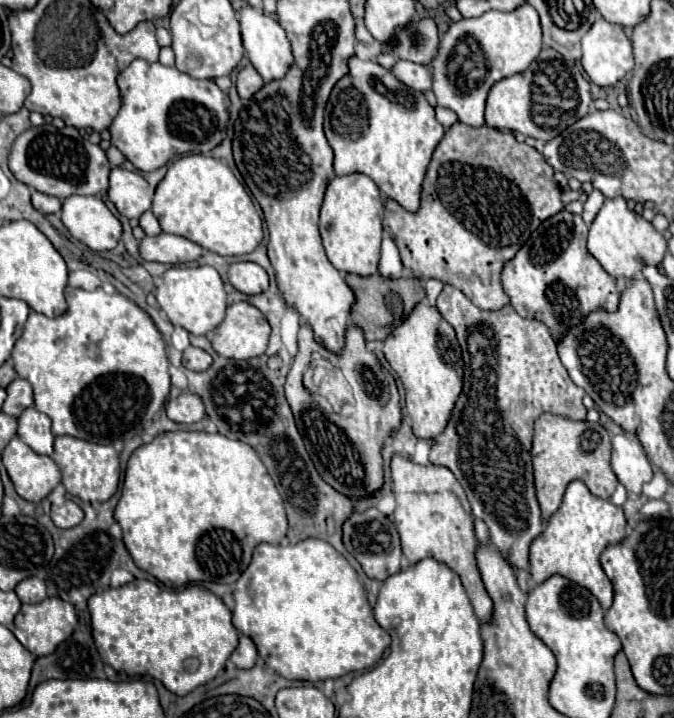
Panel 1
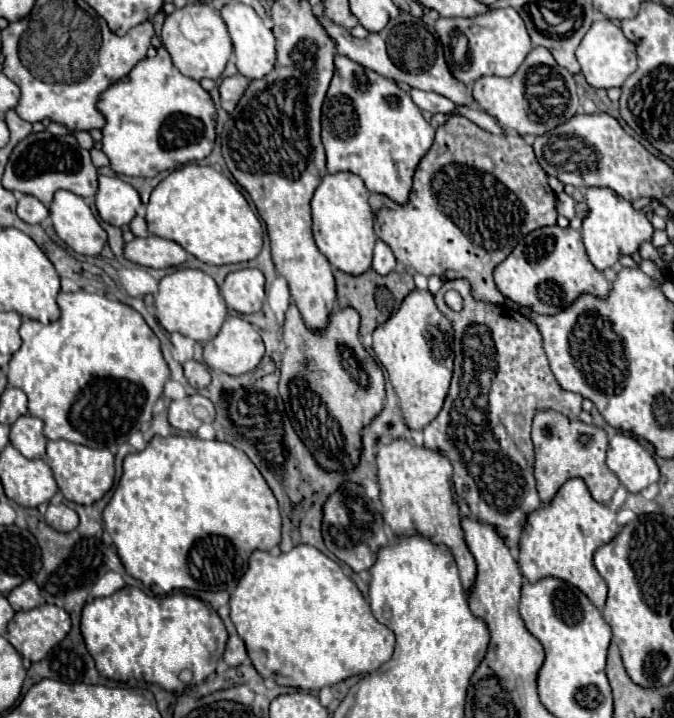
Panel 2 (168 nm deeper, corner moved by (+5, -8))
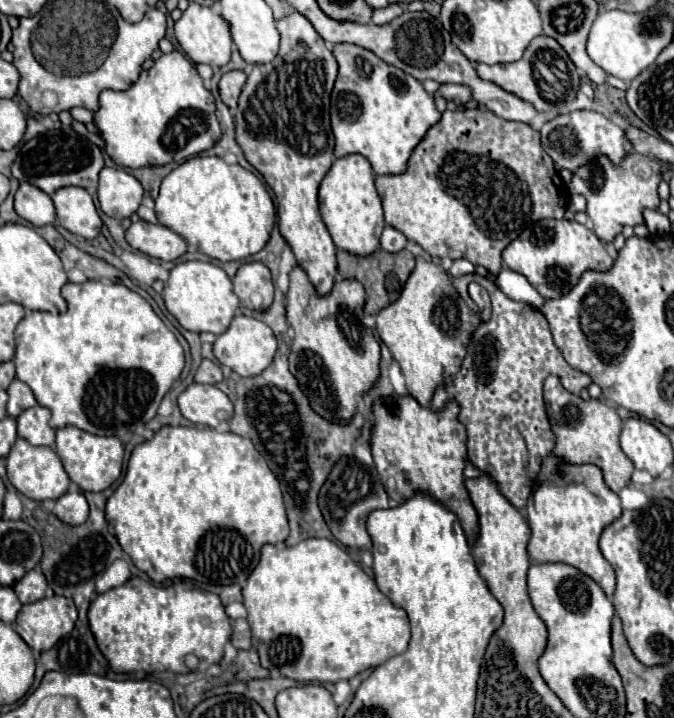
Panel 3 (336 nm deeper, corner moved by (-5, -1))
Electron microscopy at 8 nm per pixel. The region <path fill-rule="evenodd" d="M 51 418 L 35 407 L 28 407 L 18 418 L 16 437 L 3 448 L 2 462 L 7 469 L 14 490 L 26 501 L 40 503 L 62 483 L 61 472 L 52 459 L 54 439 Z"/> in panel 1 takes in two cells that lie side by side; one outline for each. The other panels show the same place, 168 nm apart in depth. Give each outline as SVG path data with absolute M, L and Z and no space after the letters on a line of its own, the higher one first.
M28 407L18 418L16 436L39 455L52 456L54 439L51 418L35 407Z
M19 436L12 437L1 454L14 490L26 501L39 504L62 483L52 456L35 453Z

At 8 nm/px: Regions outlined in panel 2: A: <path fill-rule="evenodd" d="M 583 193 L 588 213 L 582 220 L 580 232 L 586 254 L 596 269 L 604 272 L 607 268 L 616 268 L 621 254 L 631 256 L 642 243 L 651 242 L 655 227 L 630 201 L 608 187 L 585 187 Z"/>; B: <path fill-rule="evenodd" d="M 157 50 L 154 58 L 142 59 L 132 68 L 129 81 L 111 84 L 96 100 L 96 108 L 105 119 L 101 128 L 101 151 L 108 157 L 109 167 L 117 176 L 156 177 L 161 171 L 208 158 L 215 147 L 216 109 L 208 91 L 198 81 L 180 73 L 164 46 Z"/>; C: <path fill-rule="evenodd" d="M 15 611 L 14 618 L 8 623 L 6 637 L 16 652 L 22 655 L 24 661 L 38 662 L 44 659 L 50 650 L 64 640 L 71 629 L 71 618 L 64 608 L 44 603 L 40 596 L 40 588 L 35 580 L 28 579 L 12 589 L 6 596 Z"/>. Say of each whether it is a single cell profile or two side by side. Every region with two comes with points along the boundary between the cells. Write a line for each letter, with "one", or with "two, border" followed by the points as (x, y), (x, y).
A: one
B: one
C: two, border (43, 602), (30, 609), (17, 610), (15, 612)

